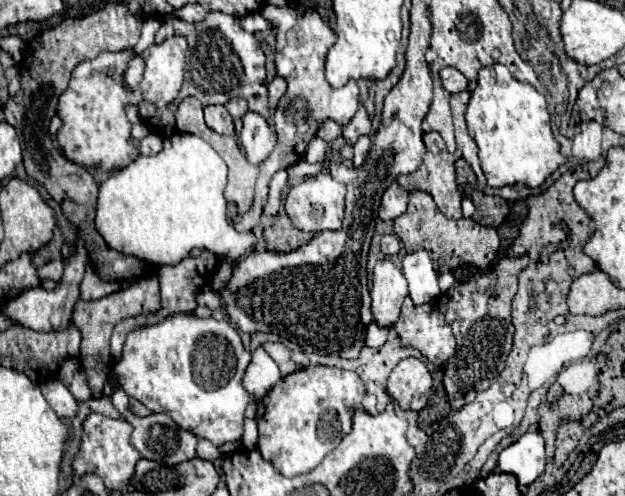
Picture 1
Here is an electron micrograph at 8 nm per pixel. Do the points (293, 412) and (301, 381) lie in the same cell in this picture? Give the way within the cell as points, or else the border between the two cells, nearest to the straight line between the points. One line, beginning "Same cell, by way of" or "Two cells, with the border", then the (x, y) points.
Same cell, by way of (297, 389)

